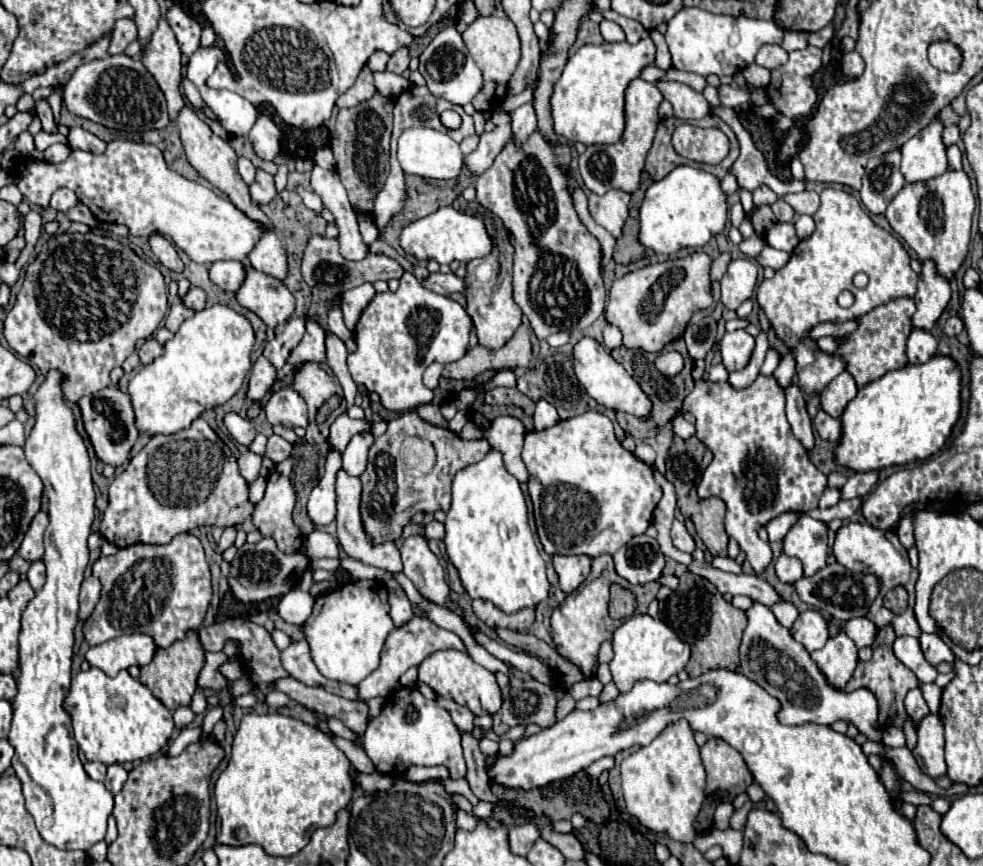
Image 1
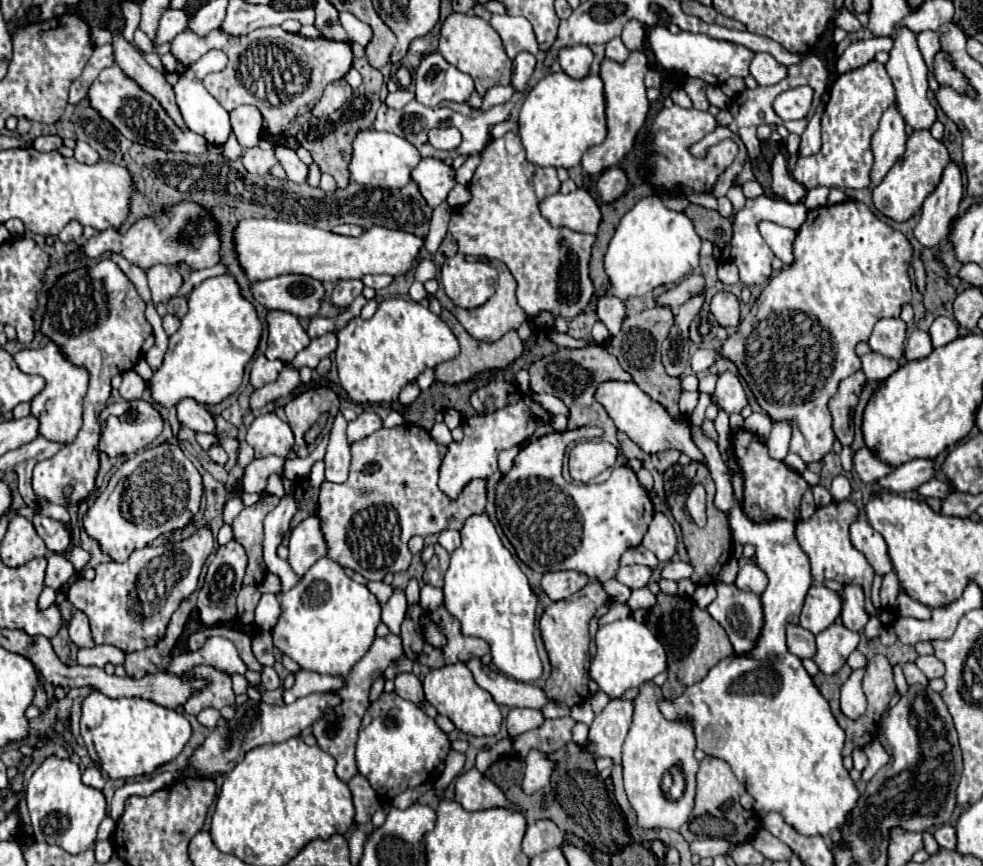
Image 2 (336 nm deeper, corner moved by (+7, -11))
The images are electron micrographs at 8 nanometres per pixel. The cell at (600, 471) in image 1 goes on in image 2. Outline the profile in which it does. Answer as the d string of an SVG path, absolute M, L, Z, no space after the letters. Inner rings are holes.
M585 426L577 430L565 430L565 432L551 432L541 436L535 442L525 444L511 468L509 474L505 474L497 484L497 518L511 540L517 556L535 572L555 572L555 570L577 570L589 576L589 580L599 580L605 584L607 580L613 580L619 570L619 560L625 550L635 548L641 544L651 520L653 520L653 502L645 488L641 488L635 472L631 468L613 468L607 482L601 484L567 484L561 476L561 460L565 454L567 444L591 438L591 436L603 436L603 430L597 426Z

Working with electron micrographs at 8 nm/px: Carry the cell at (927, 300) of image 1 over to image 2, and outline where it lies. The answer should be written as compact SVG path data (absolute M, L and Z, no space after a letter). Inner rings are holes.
M951 162L935 192L925 200L921 210L921 220L915 228L915 238L925 248L935 248L941 240L949 236L949 228L957 218L957 208L963 198L961 170Z

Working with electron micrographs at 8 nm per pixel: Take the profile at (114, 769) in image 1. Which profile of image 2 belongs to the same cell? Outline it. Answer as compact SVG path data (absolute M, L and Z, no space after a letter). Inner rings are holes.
M105 816L101 826L99 826L99 832L97 832L97 840L107 840L115 830L115 820L111 816Z

